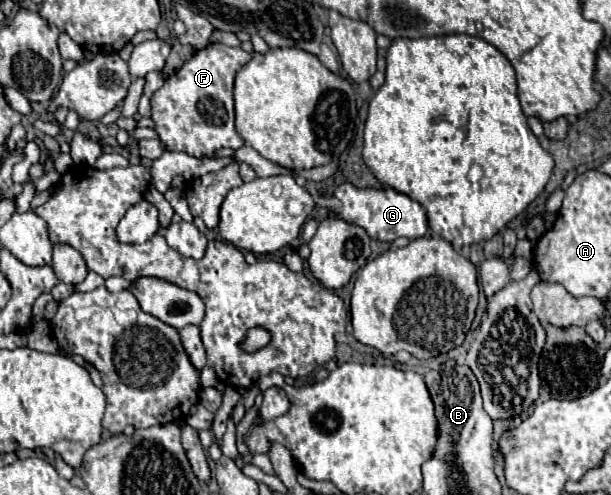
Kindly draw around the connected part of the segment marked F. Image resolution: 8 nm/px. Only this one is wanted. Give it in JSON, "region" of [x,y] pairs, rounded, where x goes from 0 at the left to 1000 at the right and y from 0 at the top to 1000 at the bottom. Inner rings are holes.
{"region":[[[340,89],[255,182],[245,198],[249,246],[268,303],[295,303],[321,319],[347,319],[360,299],[396,299],[399,283],[383,259],[383,154],[412,117],[396,97]]]}

